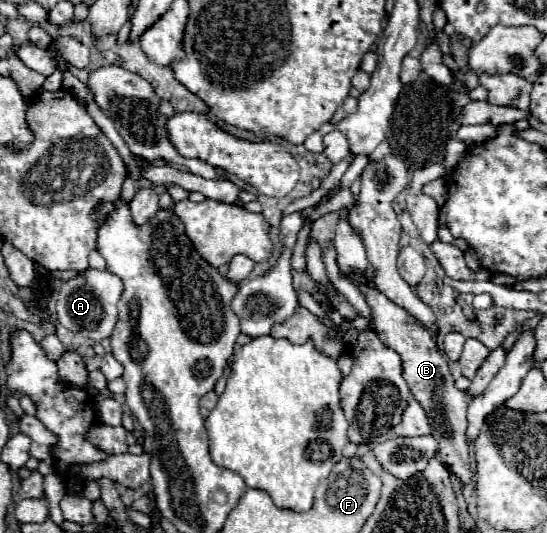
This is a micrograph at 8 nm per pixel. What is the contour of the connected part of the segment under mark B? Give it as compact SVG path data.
M356 284L358 290L366 296L370 308L372 308L372 320L376 326L376 334L384 344L392 350L396 350L402 358L404 364L404 380L410 386L410 392L414 398L424 406L430 426L432 426L432 436L438 442L438 458L442 464L448 466L450 472L454 472L462 482L470 484L474 480L474 458L472 458L472 446L466 438L466 408L470 404L470 398L466 392L460 392L454 388L450 370L448 370L448 358L444 352L438 348L436 340L404 312L404 308L396 308L382 292L378 292L372 284L362 286Z

